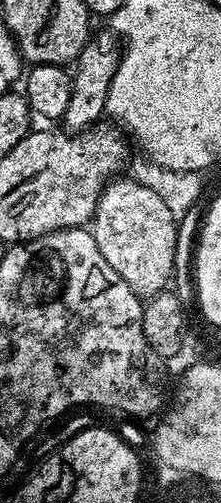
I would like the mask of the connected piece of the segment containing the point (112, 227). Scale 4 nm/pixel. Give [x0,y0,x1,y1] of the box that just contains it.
[89,176,177,296]

